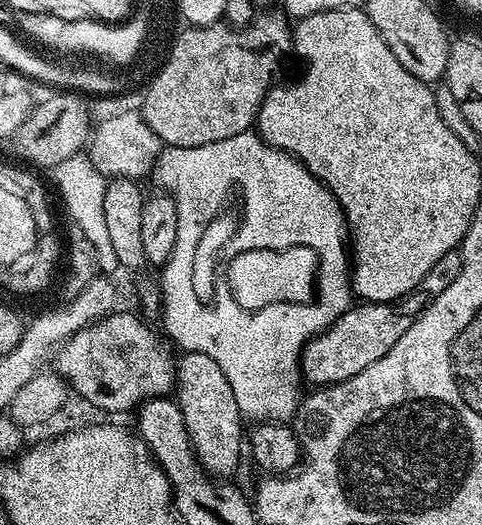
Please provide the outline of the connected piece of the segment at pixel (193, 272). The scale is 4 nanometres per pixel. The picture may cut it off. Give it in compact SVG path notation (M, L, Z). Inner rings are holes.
M254 130L242 131L225 141L213 141L209 145L196 147L164 146L153 170L153 178L162 190L174 198L177 205L177 241L173 257L165 264L167 270L167 299L171 302L171 324L167 329L175 338L174 346L183 351L205 353L221 365L233 397L237 397L237 409L244 420L287 421L299 409L301 394L301 356L303 346L315 335L319 335L337 317L341 317L353 303L353 288L349 274L349 232L347 218L343 215L337 197L325 187L304 163L294 159L288 151L271 147Z

